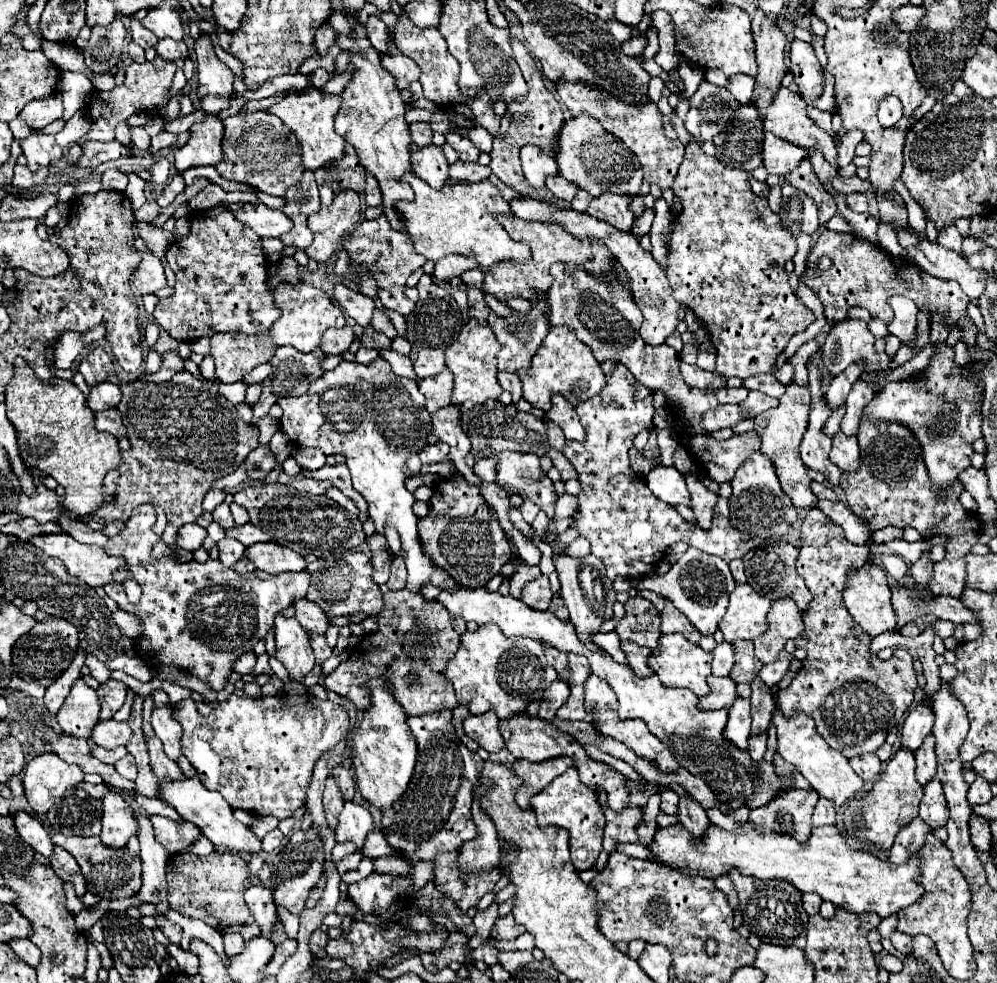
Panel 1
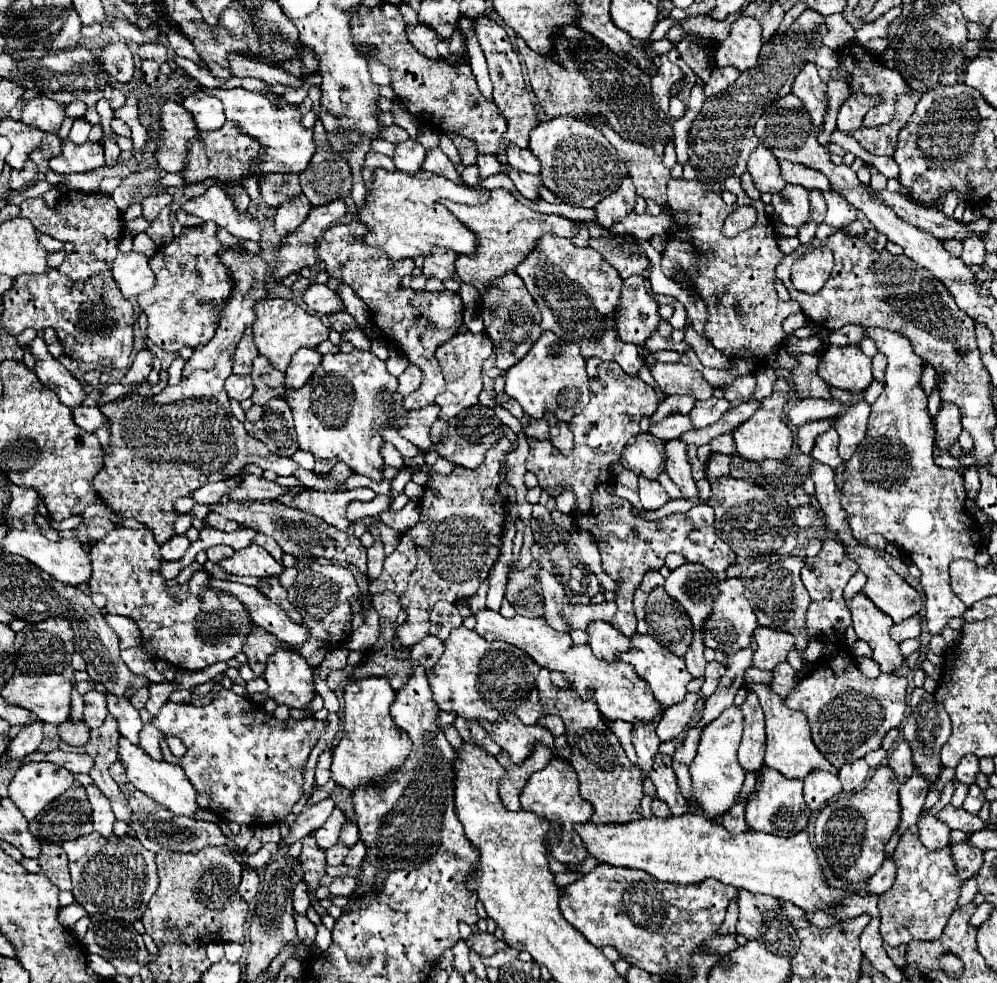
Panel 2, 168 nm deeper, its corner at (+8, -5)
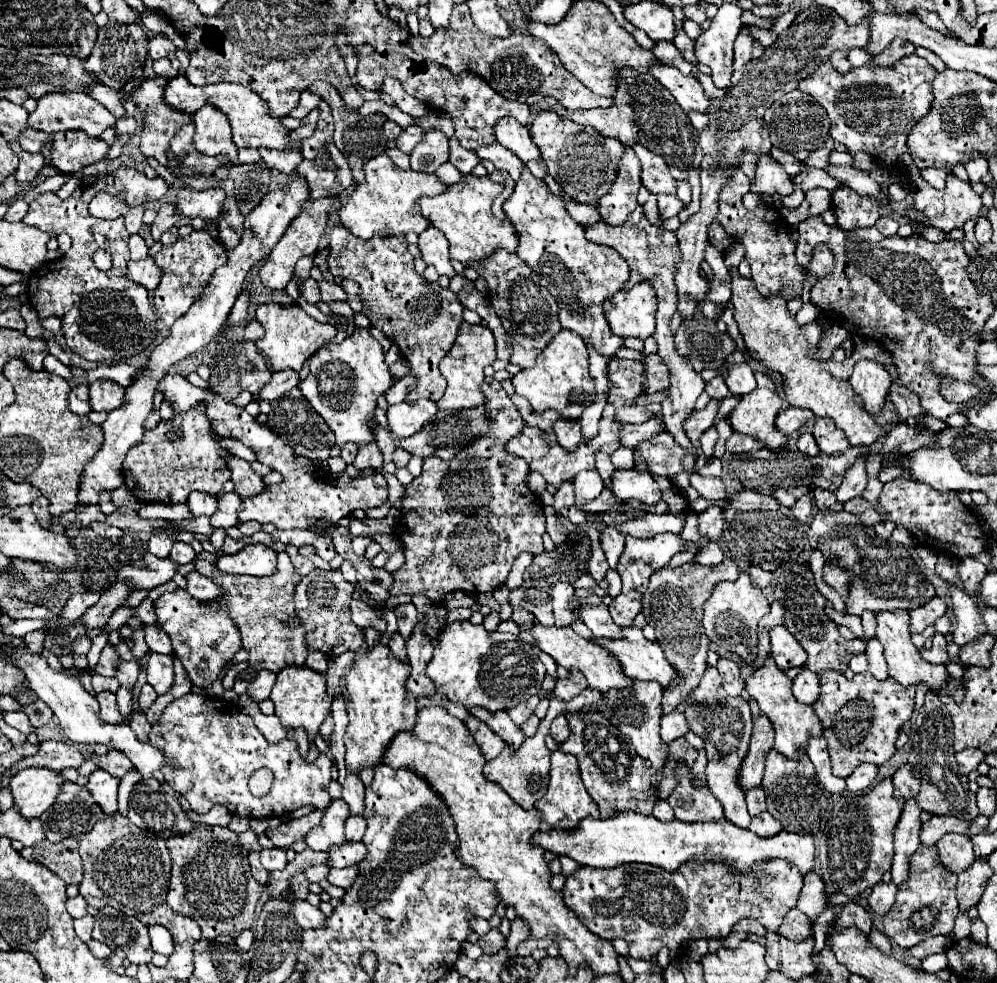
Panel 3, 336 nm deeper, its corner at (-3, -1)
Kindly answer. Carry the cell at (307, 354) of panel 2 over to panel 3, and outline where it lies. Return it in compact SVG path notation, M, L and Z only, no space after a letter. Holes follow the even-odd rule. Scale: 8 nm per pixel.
M280 370L280 372L274 372L270 382L266 382L260 390L260 394L254 396L254 400L262 402L262 400L276 400L278 396L282 396L284 392L292 390L294 386L298 386L298 372L294 370Z

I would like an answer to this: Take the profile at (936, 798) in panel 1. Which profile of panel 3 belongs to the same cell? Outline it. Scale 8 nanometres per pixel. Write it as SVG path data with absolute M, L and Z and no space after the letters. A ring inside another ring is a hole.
M946 834L936 844L936 848L938 848L938 854L940 854L940 862L952 874L964 872L966 866L972 866L972 862L974 862L972 842L964 834Z

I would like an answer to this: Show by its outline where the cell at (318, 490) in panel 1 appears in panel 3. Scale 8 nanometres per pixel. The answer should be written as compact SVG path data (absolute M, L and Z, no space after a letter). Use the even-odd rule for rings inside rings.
M228 456L226 462L232 472L232 482L236 484L236 494L240 498L256 496L260 490L266 490L266 484L262 482L262 478L250 468L250 464L246 460L236 458L236 456Z

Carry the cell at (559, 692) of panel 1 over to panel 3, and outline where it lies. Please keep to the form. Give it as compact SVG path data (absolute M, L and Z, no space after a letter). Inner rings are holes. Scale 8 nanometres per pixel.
M532 696L532 698L528 698L528 700L520 702L518 706L514 706L512 710L506 710L506 712L508 712L508 714L510 714L510 718L520 726L528 716L532 716L532 714L534 714L534 708L538 706L538 702L540 702L540 698Z

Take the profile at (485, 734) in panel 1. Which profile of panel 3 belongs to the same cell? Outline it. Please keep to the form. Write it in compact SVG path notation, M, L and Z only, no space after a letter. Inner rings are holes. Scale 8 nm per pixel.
M470 716L464 724L466 724L468 732L472 734L472 738L476 740L476 744L480 746L480 750L482 750L482 754L484 754L486 760L496 758L500 754L500 750L506 746L504 740L498 738L484 722L480 722L480 720L476 720L476 718Z

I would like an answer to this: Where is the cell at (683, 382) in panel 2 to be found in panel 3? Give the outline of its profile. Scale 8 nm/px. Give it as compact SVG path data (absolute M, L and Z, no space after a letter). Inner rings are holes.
M648 354L644 358L644 394L654 394L654 392L662 392L668 388L670 380L668 380L668 368L664 366L662 358L658 354Z

